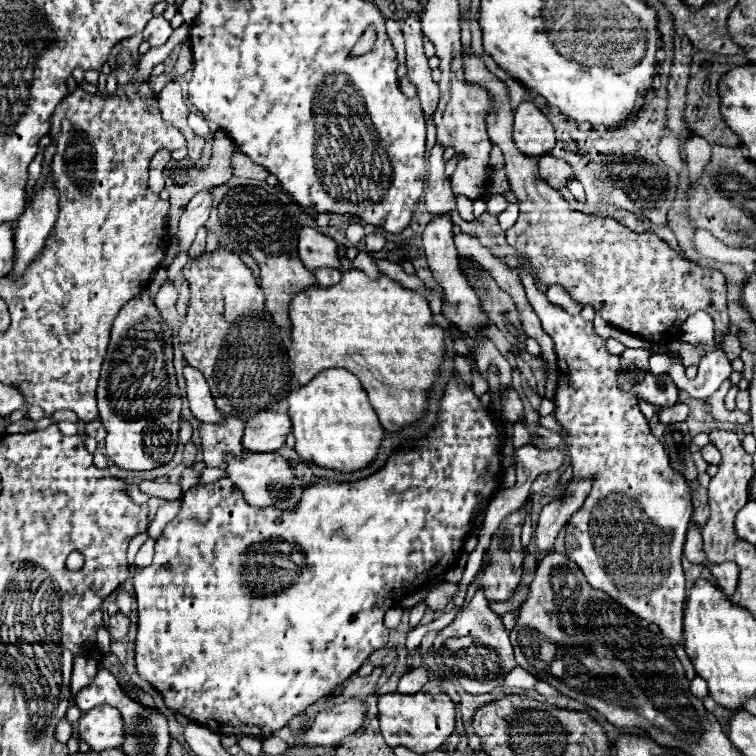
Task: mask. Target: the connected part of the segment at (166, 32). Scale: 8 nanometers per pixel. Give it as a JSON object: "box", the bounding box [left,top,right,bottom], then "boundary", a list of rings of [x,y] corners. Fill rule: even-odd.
{"box":[144,17,172,47],"boundary":[[[152,17],[152,21],[148,21],[144,29],[144,41],[148,41],[150,47],[164,45],[170,35],[172,35],[172,27],[164,17]]]}

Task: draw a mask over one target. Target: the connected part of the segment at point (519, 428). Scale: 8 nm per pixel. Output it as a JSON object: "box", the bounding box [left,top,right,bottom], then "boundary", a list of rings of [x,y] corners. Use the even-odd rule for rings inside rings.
{"box":[513,421,529,449],"boundary":[[[518,421],[513,424],[513,446],[518,449],[529,442],[529,433],[526,430],[526,424]]]}

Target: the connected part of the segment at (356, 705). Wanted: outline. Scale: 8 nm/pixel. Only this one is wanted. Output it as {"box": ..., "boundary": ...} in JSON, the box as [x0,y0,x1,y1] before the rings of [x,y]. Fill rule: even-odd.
{"box":[294,699,368,747],"boundary":[[[348,699],[334,709],[324,709],[316,715],[310,729],[294,731],[296,737],[312,743],[316,747],[336,747],[344,741],[346,735],[352,735],[362,729],[362,723],[368,715],[368,709],[358,699]]]}

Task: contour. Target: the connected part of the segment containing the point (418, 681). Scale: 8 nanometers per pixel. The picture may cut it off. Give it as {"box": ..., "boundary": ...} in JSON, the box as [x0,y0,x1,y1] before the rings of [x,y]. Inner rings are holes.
{"box":[398,667,430,693],"boundary":[[[422,667],[404,673],[404,675],[400,677],[398,691],[400,691],[400,693],[418,693],[418,691],[424,687],[424,683],[428,681],[428,675],[430,675],[428,669],[422,669]]]}

